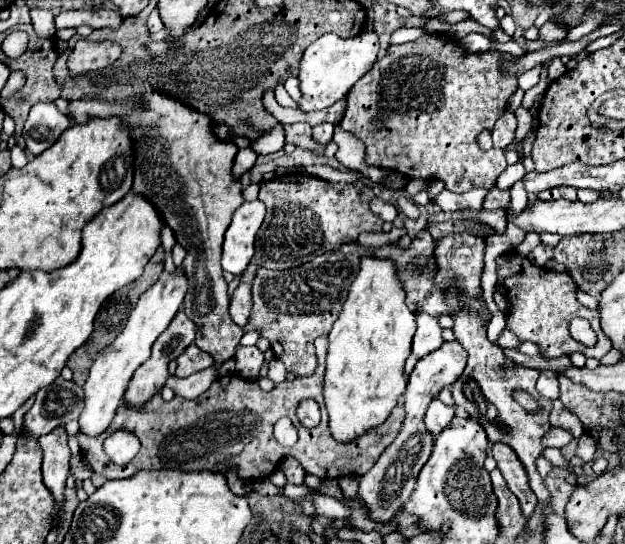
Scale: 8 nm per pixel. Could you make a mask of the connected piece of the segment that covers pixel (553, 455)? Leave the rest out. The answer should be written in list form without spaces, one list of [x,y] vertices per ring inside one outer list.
[[[546,447],[544,451],[542,451],[542,457],[544,459],[548,459],[552,465],[558,465],[558,467],[566,467],[568,471],[572,471],[572,473],[580,473],[580,467],[570,467],[568,465],[568,461],[564,461],[564,457],[562,457],[562,453],[560,453],[560,449],[550,449],[550,447]]]

